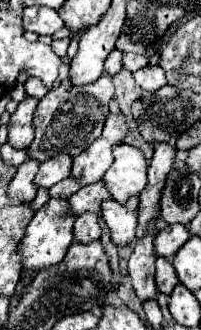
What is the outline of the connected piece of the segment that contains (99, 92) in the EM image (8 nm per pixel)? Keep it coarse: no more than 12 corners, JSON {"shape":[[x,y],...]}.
{"shape":[[62,80],[34,114],[30,158],[78,156],[100,136],[114,84]]}

